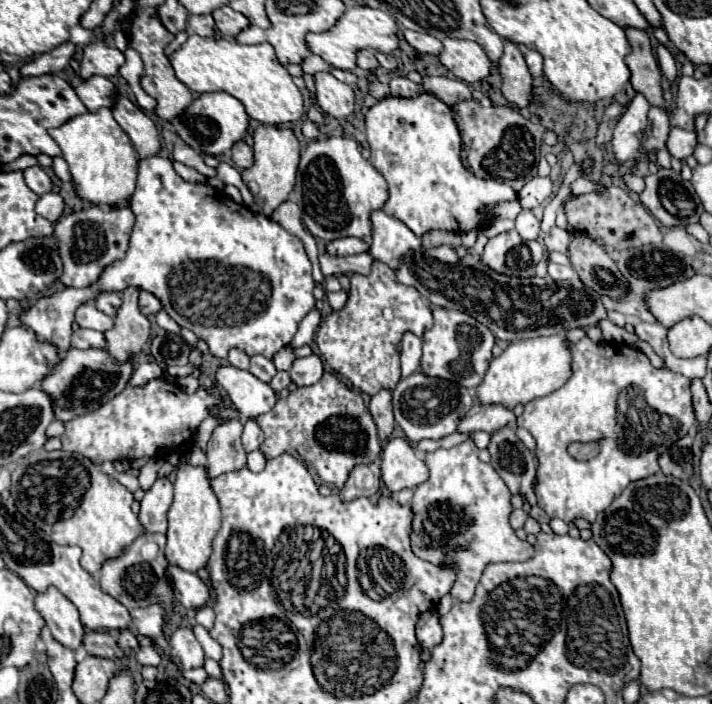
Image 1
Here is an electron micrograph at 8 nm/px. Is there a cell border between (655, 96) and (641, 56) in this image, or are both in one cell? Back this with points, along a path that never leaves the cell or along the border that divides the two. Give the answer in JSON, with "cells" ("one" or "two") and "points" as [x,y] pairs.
{"cells":"one","points":[[639,77]]}

